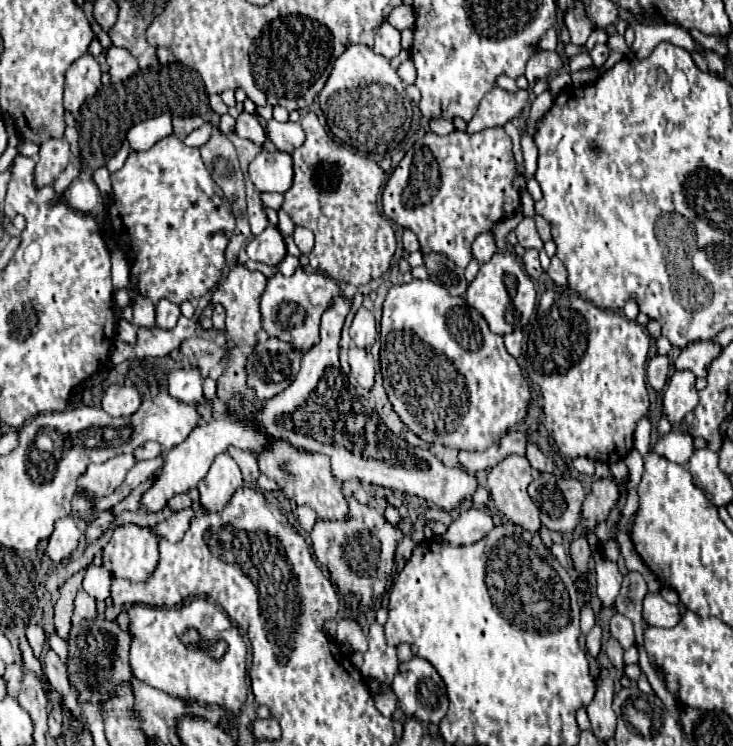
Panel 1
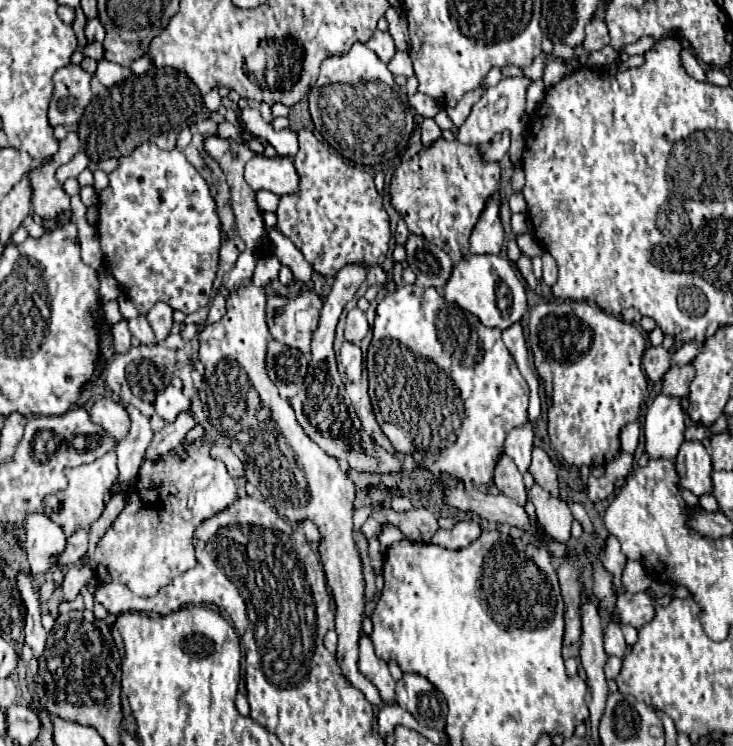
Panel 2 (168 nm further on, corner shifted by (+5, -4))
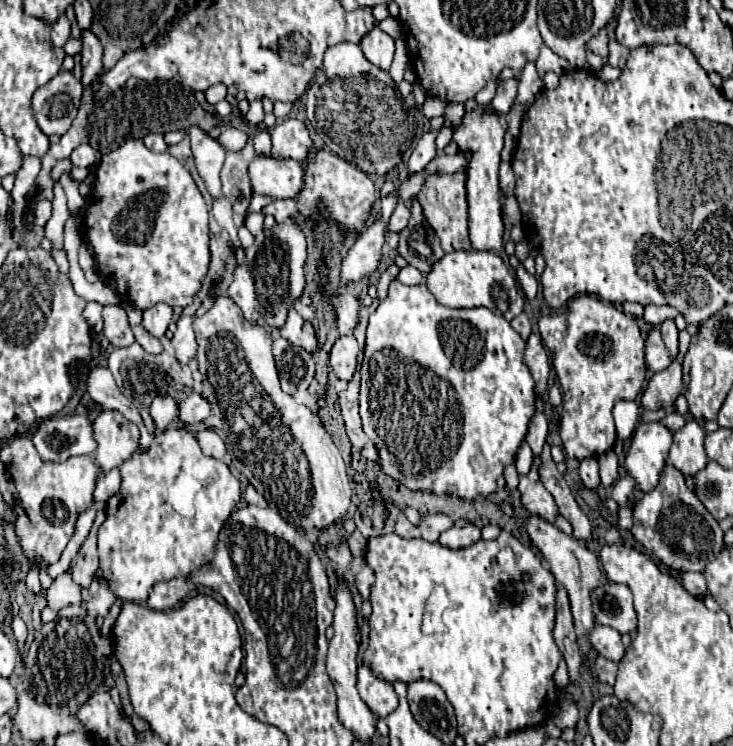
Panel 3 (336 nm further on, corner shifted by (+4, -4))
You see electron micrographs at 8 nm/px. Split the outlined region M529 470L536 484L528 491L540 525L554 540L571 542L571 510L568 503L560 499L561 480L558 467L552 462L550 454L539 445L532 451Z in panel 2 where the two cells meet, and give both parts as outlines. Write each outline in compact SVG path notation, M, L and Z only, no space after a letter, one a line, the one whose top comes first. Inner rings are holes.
M535 445L533 448L529 470L535 482L543 490L554 497L560 497L560 485L562 482L558 475L558 467L552 462L550 454L539 445Z
M533 484L528 491L540 525L547 531L554 540L562 543L571 542L571 510L568 503L554 497L539 486Z

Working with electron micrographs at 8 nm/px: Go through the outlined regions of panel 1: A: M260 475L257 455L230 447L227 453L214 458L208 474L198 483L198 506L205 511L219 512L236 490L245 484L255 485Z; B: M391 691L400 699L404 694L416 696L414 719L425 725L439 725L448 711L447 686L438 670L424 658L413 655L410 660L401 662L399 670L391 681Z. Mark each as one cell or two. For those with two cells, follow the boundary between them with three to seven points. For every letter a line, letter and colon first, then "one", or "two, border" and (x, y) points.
A: two, border (227, 452), (239, 467), (244, 484)
B: one

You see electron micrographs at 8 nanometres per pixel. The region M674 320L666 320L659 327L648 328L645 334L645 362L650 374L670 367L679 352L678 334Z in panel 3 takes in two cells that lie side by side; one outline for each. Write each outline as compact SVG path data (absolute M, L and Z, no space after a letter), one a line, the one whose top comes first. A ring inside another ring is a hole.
M673 319L666 320L666 322L662 322L662 325L659 326L662 341L666 345L666 349L670 352L670 355L673 356L673 359L676 359L676 355L679 352L679 330L676 327Z
M659 327L648 328L645 334L645 362L650 374L662 372L670 367L673 356L666 349L659 332Z

